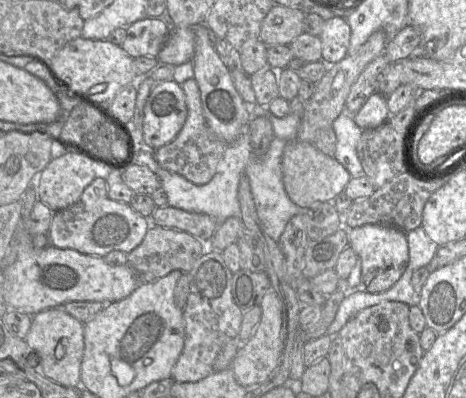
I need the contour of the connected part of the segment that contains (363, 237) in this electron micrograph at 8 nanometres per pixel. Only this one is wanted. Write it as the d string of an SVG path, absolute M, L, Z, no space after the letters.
M365 224L348 229L349 246L361 260L361 282L369 293L390 289L402 276L409 262L409 247L406 232L393 225Z

